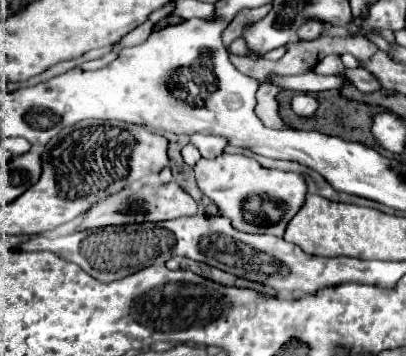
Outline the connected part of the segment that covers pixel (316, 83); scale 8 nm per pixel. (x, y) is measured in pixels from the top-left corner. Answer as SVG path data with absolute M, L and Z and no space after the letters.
M309 71L305 75L293 75L293 77L271 75L269 81L281 89L293 89L293 91L305 91L305 93L339 89L343 85L341 77L325 77L325 75L317 75L313 71Z

